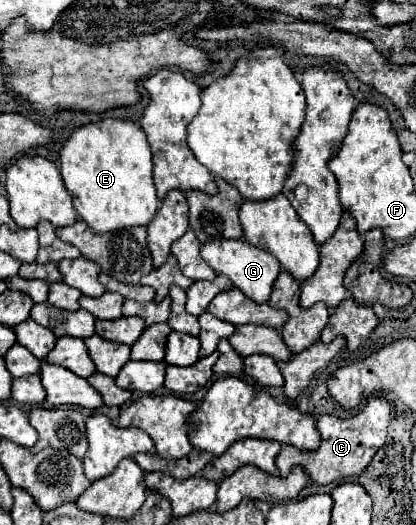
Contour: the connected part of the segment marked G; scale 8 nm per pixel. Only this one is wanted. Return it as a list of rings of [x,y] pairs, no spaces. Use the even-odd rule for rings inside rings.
[[[213,240],[211,244],[201,246],[201,256],[217,274],[227,276],[235,288],[239,288],[247,298],[255,300],[257,304],[265,304],[269,300],[273,282],[281,272],[281,266],[275,256],[261,248],[255,248],[247,240]]]

